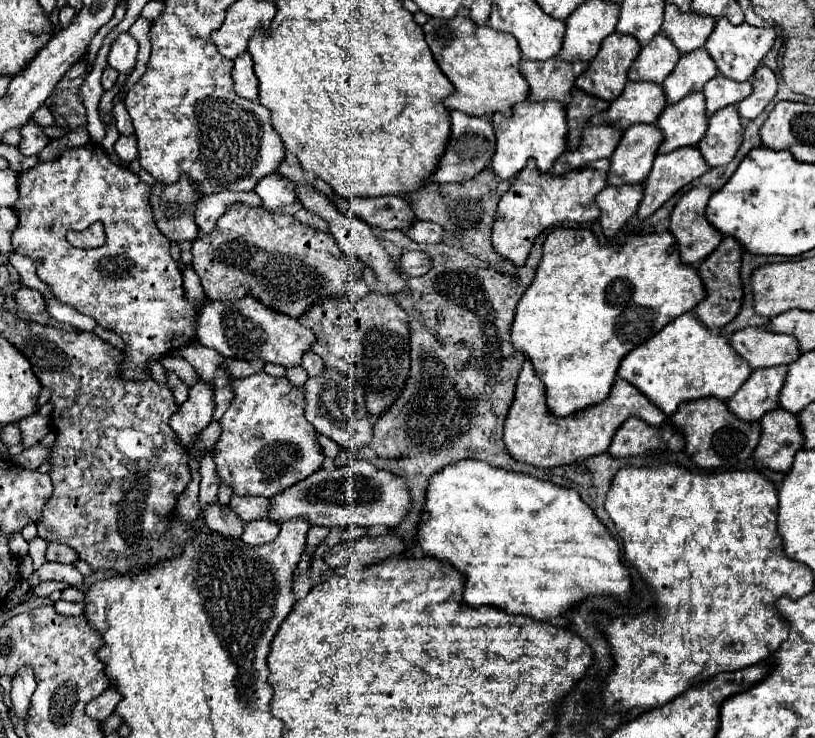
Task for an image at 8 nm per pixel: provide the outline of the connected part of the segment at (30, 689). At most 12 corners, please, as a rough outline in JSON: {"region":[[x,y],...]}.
{"region":[[22,668],[12,678],[12,704],[26,720],[36,690],[34,672]]}

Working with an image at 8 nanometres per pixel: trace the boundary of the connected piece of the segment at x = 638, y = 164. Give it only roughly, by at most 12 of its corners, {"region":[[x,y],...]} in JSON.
{"region":[[656,124],[624,130],[608,184],[644,182],[658,152]]}

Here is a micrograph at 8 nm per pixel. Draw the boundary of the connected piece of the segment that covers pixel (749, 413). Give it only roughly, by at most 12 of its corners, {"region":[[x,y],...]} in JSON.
{"region":[[786,366],[754,370],[728,400],[744,422],[780,408]]}

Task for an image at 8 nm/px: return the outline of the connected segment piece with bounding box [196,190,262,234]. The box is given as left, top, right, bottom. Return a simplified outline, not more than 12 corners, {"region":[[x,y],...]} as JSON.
{"region":[[254,190],[204,196],[196,208],[198,228],[212,232],[234,202],[262,206]]}

